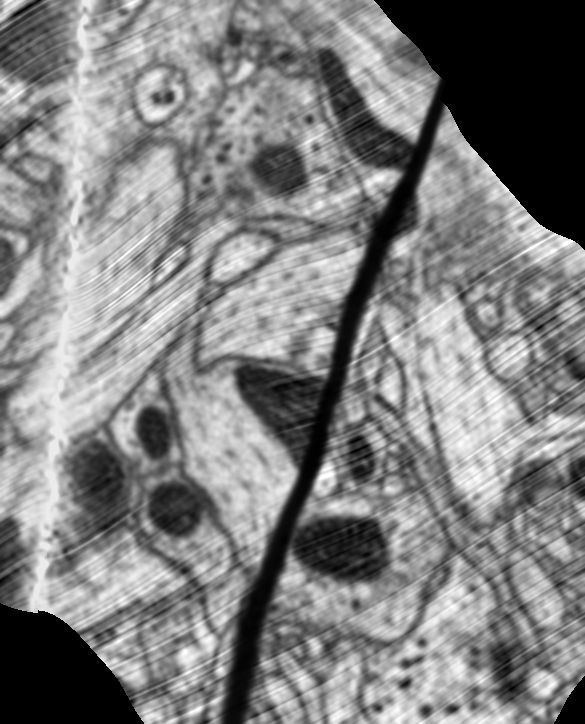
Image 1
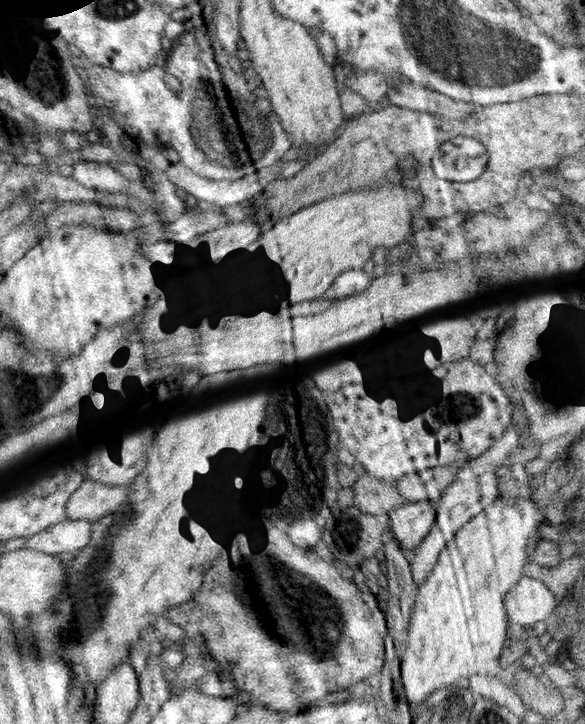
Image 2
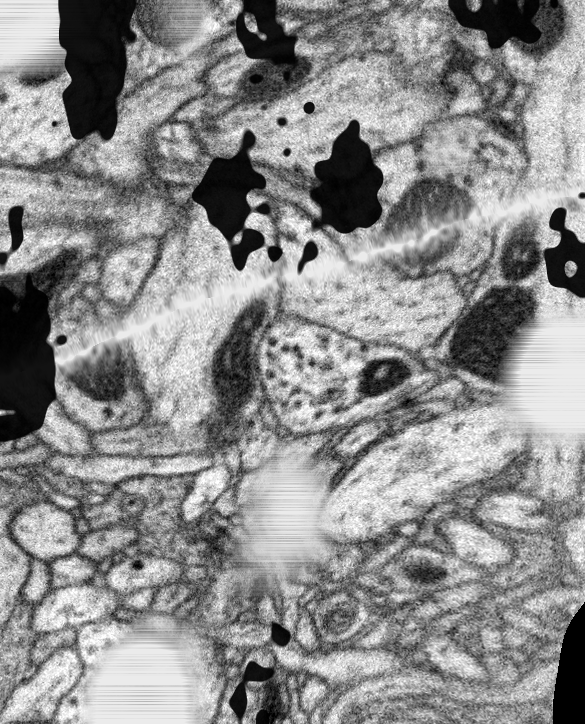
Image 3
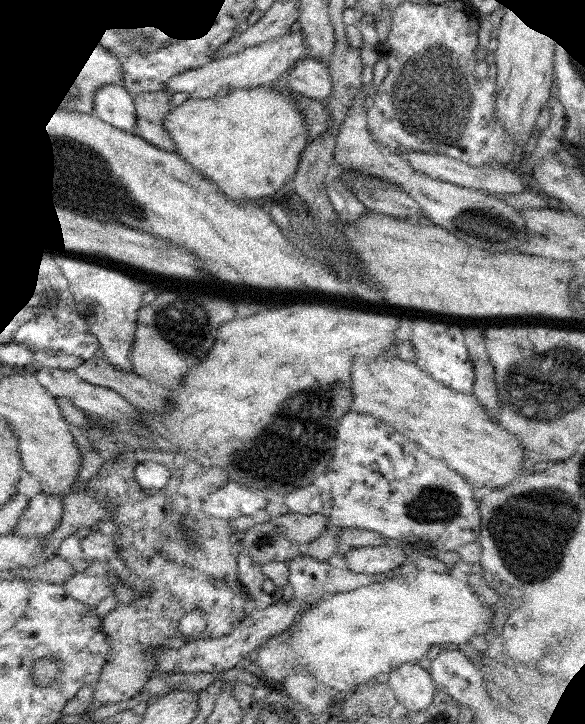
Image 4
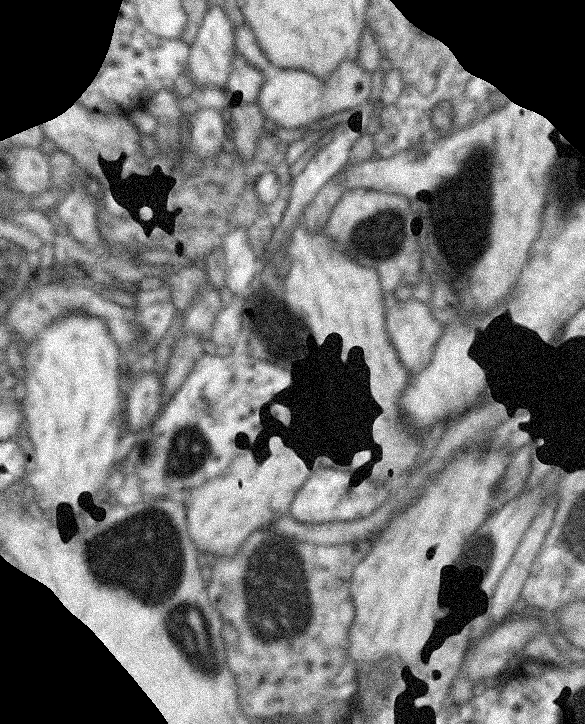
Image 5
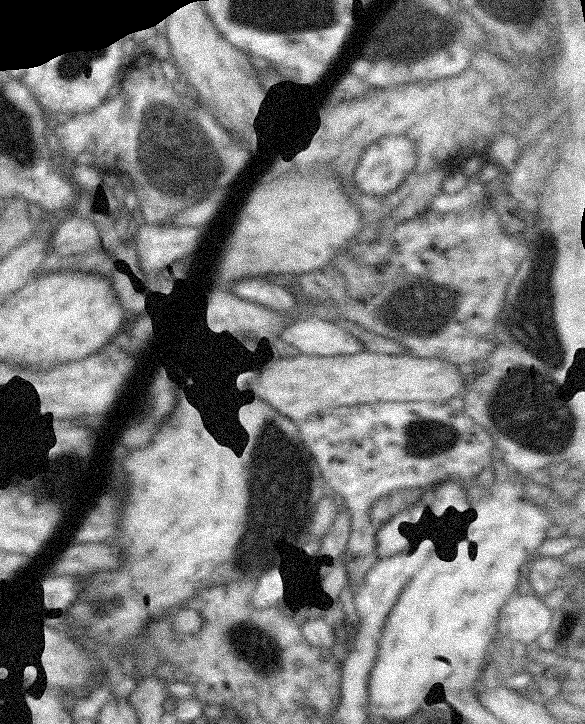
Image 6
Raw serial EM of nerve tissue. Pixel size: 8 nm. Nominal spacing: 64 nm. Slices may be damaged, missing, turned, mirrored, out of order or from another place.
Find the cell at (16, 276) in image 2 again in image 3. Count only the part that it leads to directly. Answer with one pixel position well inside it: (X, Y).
(41, 112)

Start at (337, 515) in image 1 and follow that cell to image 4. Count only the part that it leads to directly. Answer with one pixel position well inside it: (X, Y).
(192, 560)

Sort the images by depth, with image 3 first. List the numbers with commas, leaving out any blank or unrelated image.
3, 5, 4, 6, 1, 2

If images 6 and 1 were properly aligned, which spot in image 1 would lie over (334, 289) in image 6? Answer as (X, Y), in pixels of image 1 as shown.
(208, 204)

